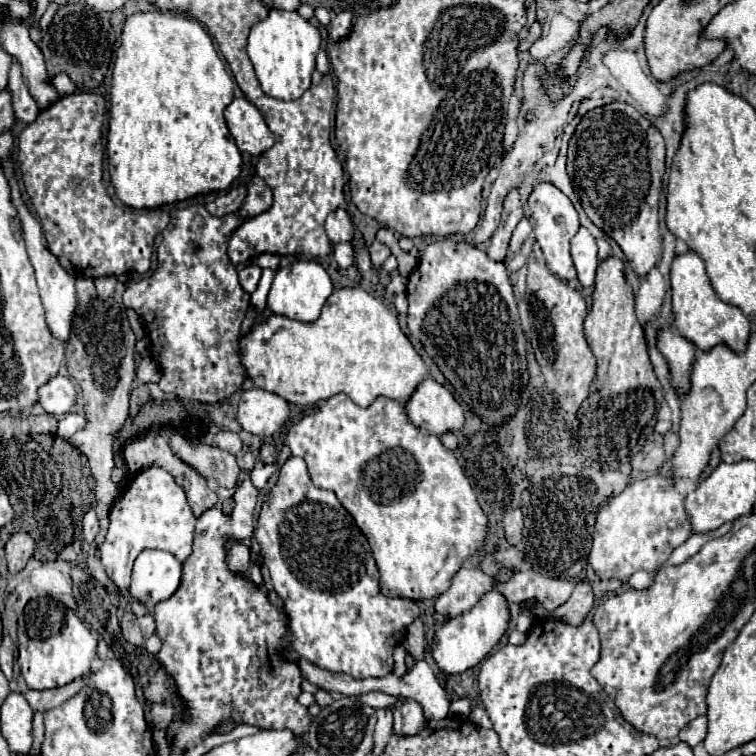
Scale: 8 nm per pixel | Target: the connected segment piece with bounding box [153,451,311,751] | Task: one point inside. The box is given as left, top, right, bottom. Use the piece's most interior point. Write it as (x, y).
(224, 643)

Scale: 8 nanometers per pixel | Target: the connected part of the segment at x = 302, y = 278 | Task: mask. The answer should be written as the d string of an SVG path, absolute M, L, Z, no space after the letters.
M295 261L287 267L279 267L273 277L273 285L267 297L267 305L277 315L287 315L291 319L299 319L311 323L319 317L323 303L333 293L333 283L325 267L317 261Z

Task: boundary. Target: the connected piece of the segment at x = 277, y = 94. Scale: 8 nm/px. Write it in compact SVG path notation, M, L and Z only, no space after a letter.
M271 9L269 17L251 29L247 53L255 67L261 89L275 99L299 99L311 87L311 73L315 71L315 57L321 47L321 35L315 23L303 19L297 11Z

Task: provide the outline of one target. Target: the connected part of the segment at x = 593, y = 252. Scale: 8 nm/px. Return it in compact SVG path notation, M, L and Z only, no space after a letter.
M581 227L571 239L571 257L581 285L591 287L595 281L595 269L599 261L597 261L597 243L585 227Z

